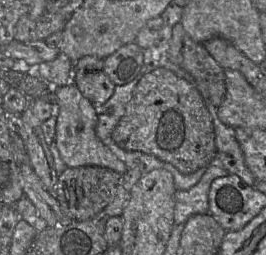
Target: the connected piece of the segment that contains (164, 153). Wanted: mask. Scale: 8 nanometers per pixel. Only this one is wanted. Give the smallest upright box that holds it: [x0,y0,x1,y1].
[112,67,217,174]

